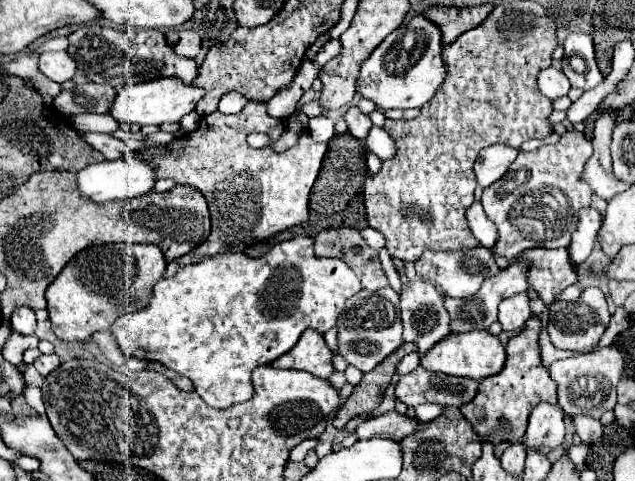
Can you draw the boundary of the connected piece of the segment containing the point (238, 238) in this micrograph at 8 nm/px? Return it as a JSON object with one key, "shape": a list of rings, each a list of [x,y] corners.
{"shape":[[[249,101],[237,115],[225,115],[219,111],[205,115],[195,133],[173,139],[167,145],[149,145],[143,141],[145,147],[163,147],[167,151],[161,157],[153,157],[149,153],[143,157],[147,163],[157,167],[157,179],[169,177],[179,185],[193,185],[207,199],[211,213],[211,235],[189,255],[167,263],[165,277],[173,277],[177,269],[187,263],[197,263],[197,259],[203,259],[205,255],[243,251],[249,245],[309,219],[309,191],[327,153],[327,143],[315,143],[309,131],[301,131],[291,149],[275,153],[271,147],[249,147],[245,139],[253,131],[267,133],[275,141],[287,131],[287,121],[267,115],[265,103]]]}

